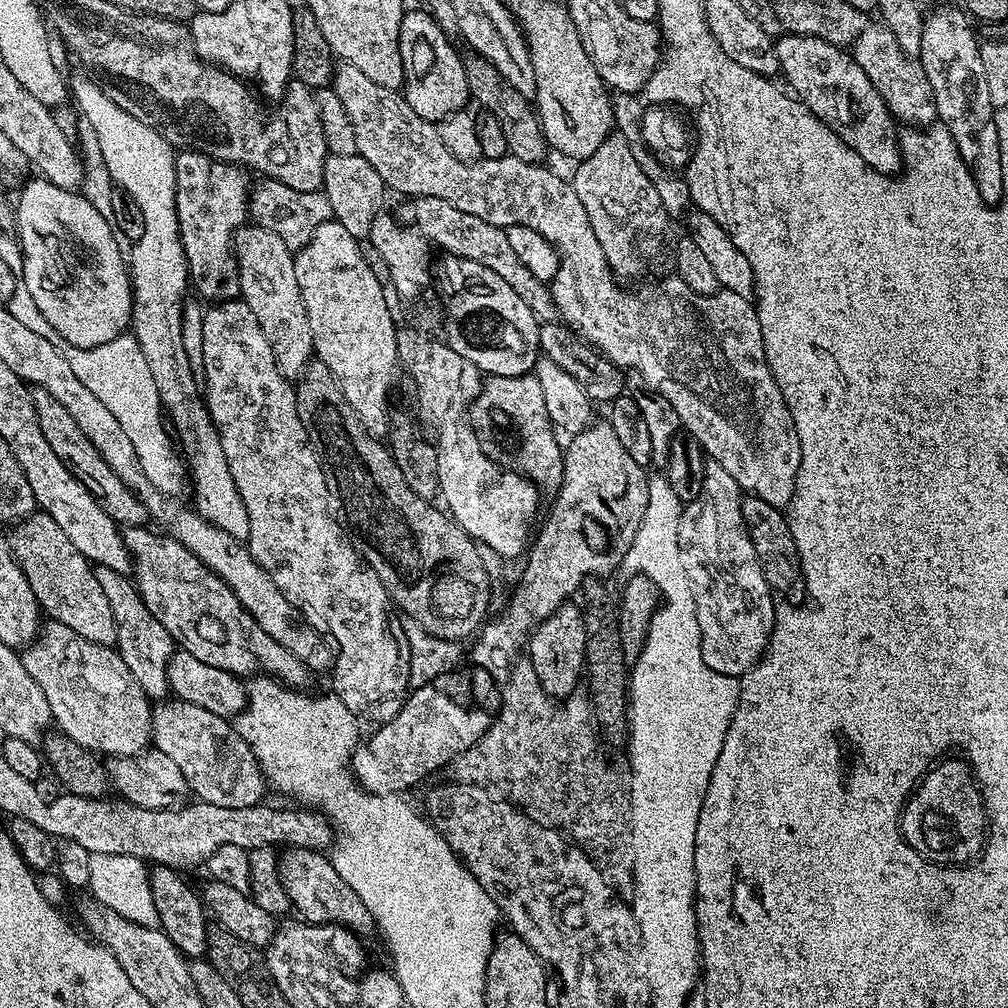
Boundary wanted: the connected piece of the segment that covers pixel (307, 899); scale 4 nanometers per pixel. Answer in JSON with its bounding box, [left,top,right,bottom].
[280,848,377,938]

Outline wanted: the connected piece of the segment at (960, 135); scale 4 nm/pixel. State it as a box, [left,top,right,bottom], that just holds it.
[919,4,994,162]

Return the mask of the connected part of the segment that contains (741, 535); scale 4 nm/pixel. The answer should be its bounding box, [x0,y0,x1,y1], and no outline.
[680,458,777,678]

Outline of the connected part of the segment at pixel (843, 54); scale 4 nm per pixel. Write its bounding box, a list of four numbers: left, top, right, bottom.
[775,34,902,173]

